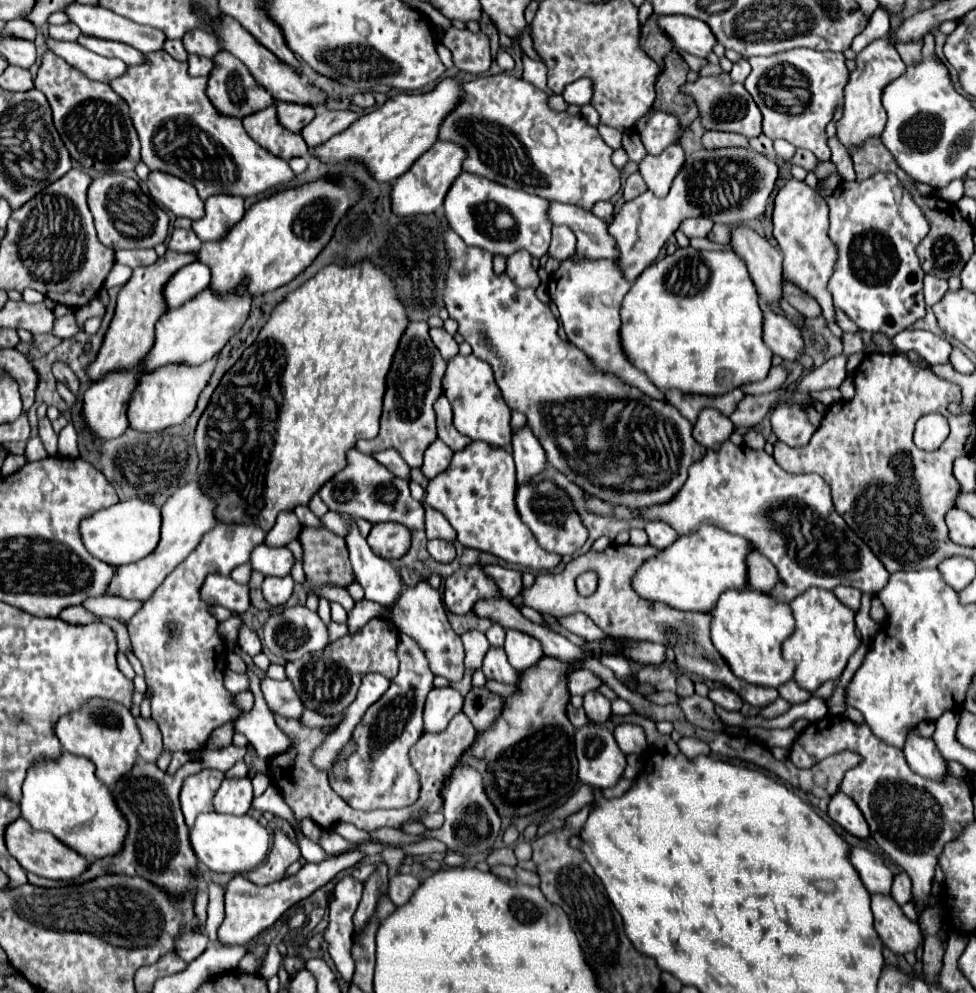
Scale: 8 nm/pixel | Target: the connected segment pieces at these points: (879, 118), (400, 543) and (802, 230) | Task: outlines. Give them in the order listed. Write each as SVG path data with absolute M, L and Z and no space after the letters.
M878 38L870 42L858 56L856 56L856 70L850 72L848 86L844 88L844 116L836 124L838 126L838 140L850 150L862 144L870 136L880 136L886 126L886 112L880 102L882 90L888 82L896 76L902 76L906 64L902 62L900 54L896 52L894 44L888 38Z
M374 524L374 528L368 534L370 548L386 560L402 558L408 552L410 542L412 532L402 524Z
M788 180L786 186L778 192L774 200L774 238L778 242L778 248L784 254L784 278L794 282L798 288L802 288L808 294L815 294L815 299L822 309L822 315L828 322L835 322L835 309L831 294L826 290L828 280L832 276L832 268L836 262L836 244L832 244L828 236L828 204L826 200L810 188L806 182L800 180Z

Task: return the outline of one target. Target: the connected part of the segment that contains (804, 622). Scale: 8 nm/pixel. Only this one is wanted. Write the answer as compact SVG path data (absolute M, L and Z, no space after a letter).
M808 588L808 592L802 592L796 596L796 600L790 602L796 628L788 640L782 644L782 656L784 660L794 660L794 682L814 692L824 682L836 680L842 670L848 664L848 658L856 652L860 646L860 640L856 638L856 626L854 626L854 610L846 608L830 590L824 588Z

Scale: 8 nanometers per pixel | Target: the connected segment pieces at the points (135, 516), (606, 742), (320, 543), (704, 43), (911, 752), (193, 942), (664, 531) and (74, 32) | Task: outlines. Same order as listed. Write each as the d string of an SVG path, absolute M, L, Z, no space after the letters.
M126 500L104 508L80 524L86 550L106 564L130 564L148 556L160 542L160 508L148 500Z
M586 724L576 730L574 744L580 782L604 790L620 780L626 768L626 756L618 748L612 730L598 724Z
M302 526L298 542L302 544L302 550L304 550L304 574L306 574L304 590L306 590L306 594L316 594L316 588L320 588L320 586L348 588L350 584L356 582L356 576L352 576L352 566L348 560L348 546L346 546L344 538L336 536L334 532L330 532L324 526L320 526L320 528Z
M658 16L658 28L674 42L676 48L706 58L712 52L712 46L716 44L716 38L706 22L690 16Z
M912 728L912 732L908 732L902 752L908 760L908 766L916 774L920 774L924 778L944 778L944 776L948 776L944 758L938 752L934 740L920 736L916 732L916 728Z
M194 930L186 936L180 936L180 940L176 940L176 954L184 962L192 962L206 950L206 946L208 946L208 936L204 932Z
M660 520L646 522L644 530L646 530L646 534L648 534L648 542L650 542L654 548L658 548L658 550L670 546L670 544L678 538L678 534L676 534L668 524L664 524L664 522L660 522Z
M72 22L64 25L49 26L50 37L58 41L77 41L80 34L80 29Z

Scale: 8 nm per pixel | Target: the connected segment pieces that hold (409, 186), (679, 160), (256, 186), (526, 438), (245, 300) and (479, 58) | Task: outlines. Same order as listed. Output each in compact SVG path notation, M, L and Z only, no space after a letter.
M438 140L394 184L394 190L392 190L392 210L394 210L394 214L412 216L412 214L432 214L432 212L442 210L444 196L450 190L450 186L456 180L456 176L462 172L462 162L466 160L466 156L468 154L458 144L446 142L446 140Z
M672 144L660 156L646 154L644 160L638 164L638 172L642 174L648 188L660 198L668 194L672 180L680 172L682 164L684 164L684 150L678 144Z
M160 50L148 54L148 64L128 66L128 72L110 84L128 102L142 144L142 162L150 170L162 170L194 184L202 200L212 194L256 196L292 180L294 172L288 162L250 140L240 118L220 114L204 92L206 78L194 78L186 70L186 62L172 60Z
M524 424L520 430L514 430L512 434L512 448L514 448L514 462L516 462L516 474L518 484L530 482L532 476L540 474L546 462L544 450L530 430L528 424Z
M242 282L232 292L216 292L208 286L180 308L170 308L156 324L156 344L144 358L146 370L152 372L174 362L196 366L210 360L236 332L240 332L244 320L248 318L250 306L252 294L246 290L246 282Z
M448 28L442 44L452 52L452 60L458 70L480 74L490 68L490 40L484 32L474 34L470 30Z

